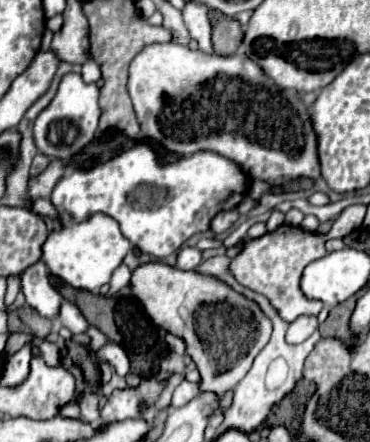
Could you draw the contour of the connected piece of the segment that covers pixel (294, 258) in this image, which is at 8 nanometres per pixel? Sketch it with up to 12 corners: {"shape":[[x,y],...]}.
{"shape":[[280,225],[242,239],[236,281],[292,323],[322,301],[300,288],[304,267],[326,255],[328,233]]}

